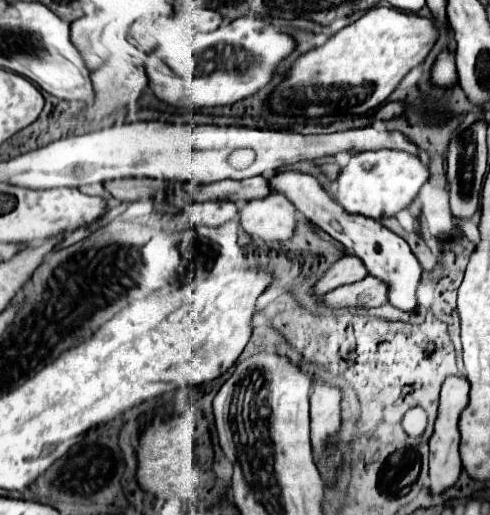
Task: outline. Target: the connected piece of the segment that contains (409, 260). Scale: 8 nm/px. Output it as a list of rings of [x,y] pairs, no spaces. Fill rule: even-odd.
[[[281,172],[281,174],[267,178],[267,184],[269,184],[271,192],[287,196],[297,206],[297,210],[301,214],[305,214],[305,218],[309,218],[313,224],[317,224],[321,230],[325,230],[331,238],[341,242],[347,252],[351,250],[351,254],[361,258],[361,262],[365,264],[365,268],[369,270],[371,276],[385,280],[385,284],[389,284],[389,302],[393,306],[397,306],[401,310],[415,310],[415,306],[417,306],[415,288],[417,288],[417,282],[421,280],[421,266],[419,266],[417,258],[413,256],[409,244],[401,236],[383,228],[377,220],[369,220],[365,216],[345,212],[321,188],[321,184],[315,176],[301,174],[301,172]]]

